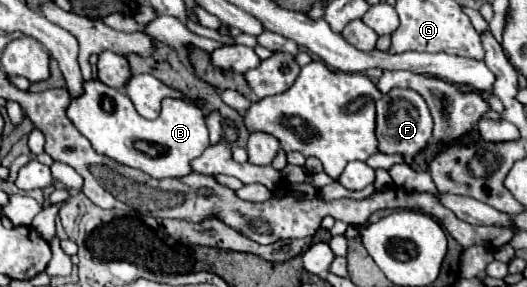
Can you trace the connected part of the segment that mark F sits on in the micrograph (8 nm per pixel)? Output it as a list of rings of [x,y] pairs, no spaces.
[[[396,88],[390,90],[388,94],[384,94],[378,102],[376,102],[376,136],[380,142],[380,150],[384,154],[394,154],[400,152],[406,156],[406,162],[410,162],[430,140],[432,136],[432,114],[428,110],[428,104],[424,102],[424,98],[410,88]]]

